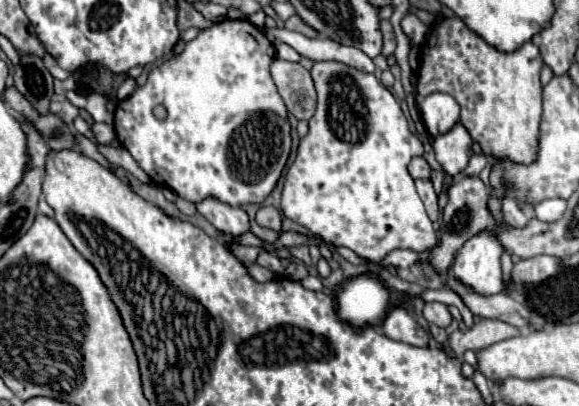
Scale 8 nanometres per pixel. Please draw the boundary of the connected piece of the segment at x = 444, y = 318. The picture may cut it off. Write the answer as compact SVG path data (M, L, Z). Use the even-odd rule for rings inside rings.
M425 303L423 317L429 323L435 323L439 327L447 327L451 323L451 313L449 313L447 305L443 305L443 303Z

